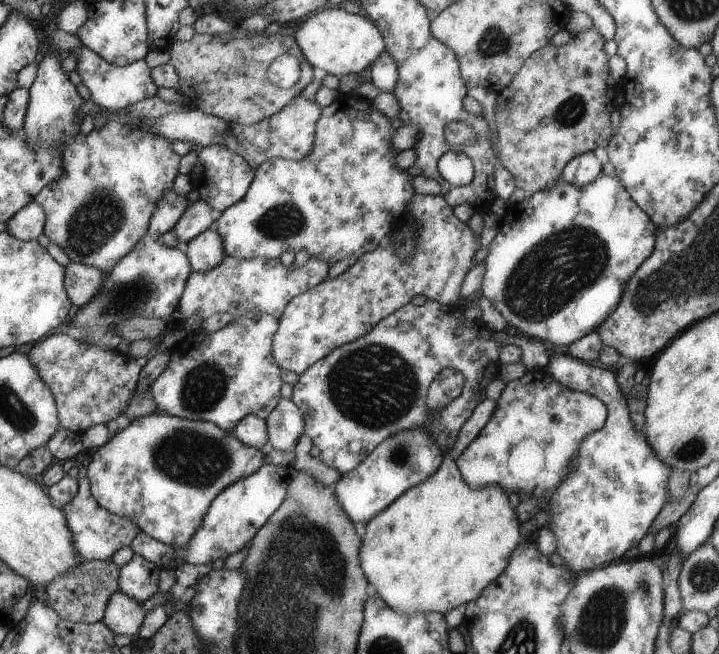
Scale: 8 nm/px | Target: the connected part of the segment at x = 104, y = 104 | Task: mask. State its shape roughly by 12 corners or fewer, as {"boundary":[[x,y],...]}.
{"boundary":[[84,45],[66,52],[101,109],[156,96],[145,59],[123,67]]}

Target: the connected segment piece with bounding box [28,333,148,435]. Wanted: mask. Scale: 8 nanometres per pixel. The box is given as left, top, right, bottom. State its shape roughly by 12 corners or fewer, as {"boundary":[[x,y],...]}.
{"boundary":[[48,335],[28,352],[60,426],[126,414],[148,361]]}

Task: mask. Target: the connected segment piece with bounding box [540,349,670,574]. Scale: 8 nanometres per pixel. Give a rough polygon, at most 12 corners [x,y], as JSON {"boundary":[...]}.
{"boundary":[[552,349],[546,369],[595,395],[540,520],[580,574],[628,557],[668,500],[670,467],[606,367]]}

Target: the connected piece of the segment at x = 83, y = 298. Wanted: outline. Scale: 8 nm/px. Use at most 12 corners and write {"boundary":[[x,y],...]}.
{"boundary":[[71,262],[65,290],[80,308],[95,297],[107,274]]}

